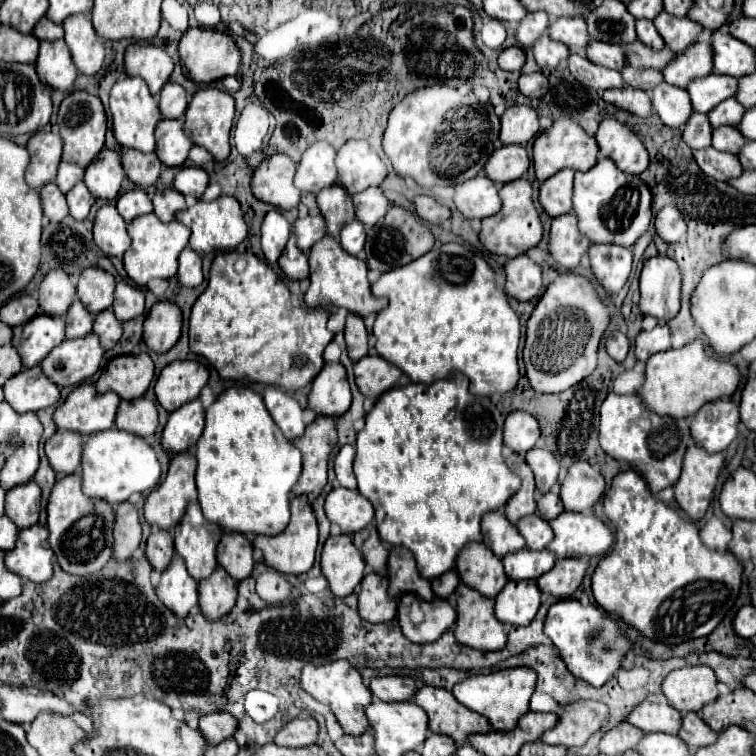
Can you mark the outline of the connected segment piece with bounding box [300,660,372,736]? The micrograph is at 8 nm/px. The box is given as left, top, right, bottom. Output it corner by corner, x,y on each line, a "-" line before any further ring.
336,660
332,664
324,664
324,666
304,666
300,682
302,682
302,688
312,698
316,698
318,702
332,708
332,712
336,714
336,718
346,734
358,736
370,728
370,722
364,714
364,706
368,706
372,702
372,692
362,684
360,672
356,668
352,668
348,660

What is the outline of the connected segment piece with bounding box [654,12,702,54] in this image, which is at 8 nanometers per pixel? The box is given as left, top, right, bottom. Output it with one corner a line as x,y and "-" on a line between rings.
660,12
654,18
654,26
656,30
660,30
660,36
664,38
666,46
676,54
692,46
692,42
696,42
698,34
702,32
700,26
696,26
696,22
692,22
690,18
672,18
666,12

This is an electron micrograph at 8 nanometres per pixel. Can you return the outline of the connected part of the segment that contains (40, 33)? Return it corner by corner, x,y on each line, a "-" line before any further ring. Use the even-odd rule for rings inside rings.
46,16
34,26
34,32
32,32
40,42
42,40
48,40
48,42
52,42
52,40
60,40
60,38
64,38
64,28
60,26
60,24
54,24
54,22
50,22

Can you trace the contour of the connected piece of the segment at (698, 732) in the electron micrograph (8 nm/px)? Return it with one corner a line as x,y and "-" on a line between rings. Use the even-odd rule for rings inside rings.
688,712
682,720
682,728
678,732
678,736
690,746
690,748
700,748
700,746
708,746
714,744
718,740
718,734
696,714
696,712

